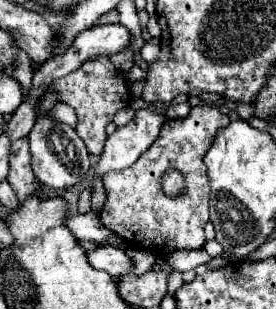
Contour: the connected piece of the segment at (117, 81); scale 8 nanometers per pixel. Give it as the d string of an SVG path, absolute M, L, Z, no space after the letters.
M99 56L95 60L87 60L81 68L77 68L69 76L55 80L53 84L49 84L49 88L53 88L53 92L57 92L59 102L65 102L75 108L75 114L77 114L75 130L77 130L79 138L85 142L89 154L101 155L105 138L107 138L105 126L113 120L117 110L121 110L129 104L129 98L131 98L125 74L119 72L111 64L109 56Z

